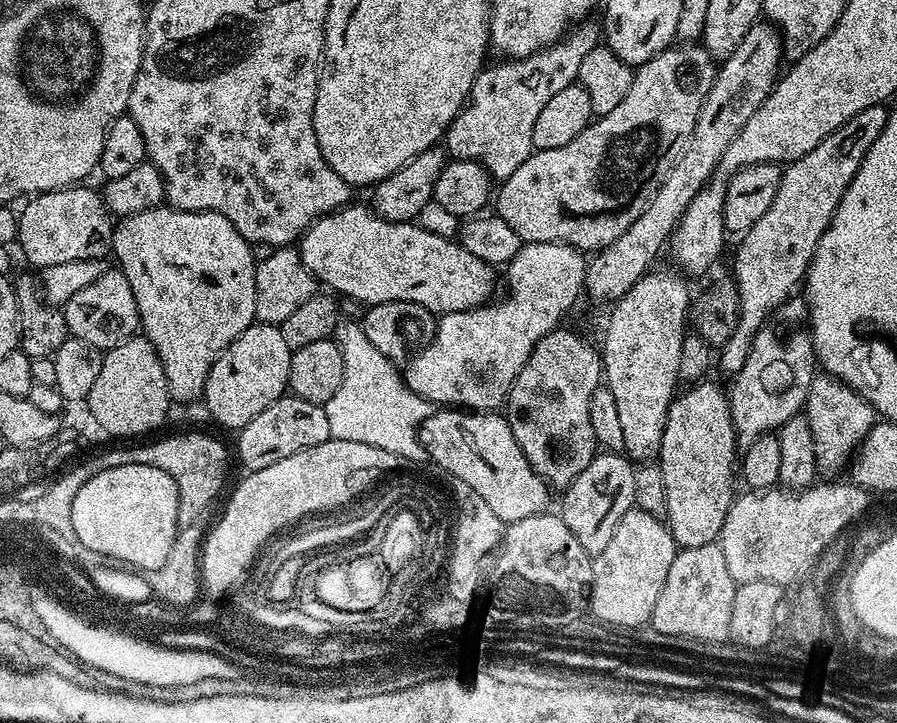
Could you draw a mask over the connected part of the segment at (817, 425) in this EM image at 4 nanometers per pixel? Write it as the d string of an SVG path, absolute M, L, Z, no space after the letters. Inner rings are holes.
M817 374L810 382L808 401L804 403L803 415L814 430L814 454L816 467L825 477L836 478L840 471L849 467L854 453L867 438L873 424L877 423L878 413L872 404L862 398L859 391L839 381L834 376Z

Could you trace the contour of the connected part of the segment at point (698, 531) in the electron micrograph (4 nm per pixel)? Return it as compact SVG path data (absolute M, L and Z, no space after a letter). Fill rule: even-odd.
M705 378L677 391L666 414L658 463L666 481L668 533L680 548L717 543L734 499L732 479L738 476L738 445L728 405L728 392Z

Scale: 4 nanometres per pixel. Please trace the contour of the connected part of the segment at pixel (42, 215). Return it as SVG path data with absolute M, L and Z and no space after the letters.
M73 186L59 188L57 192L41 192L29 199L24 213L19 213L20 225L16 231L18 245L24 251L24 256L33 264L36 270L46 266L58 266L58 262L74 262L78 258L94 258L99 260L109 255L112 246L113 217L104 204L104 197L99 191L88 186Z

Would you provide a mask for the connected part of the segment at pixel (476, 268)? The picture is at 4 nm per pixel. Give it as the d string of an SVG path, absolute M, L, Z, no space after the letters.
M357 202L349 203L343 208L339 208L336 212L327 212L324 216L316 217L316 221L304 231L303 236L298 241L298 251L302 262L306 266L306 270L316 278L321 285L324 284L325 289L331 290L337 297L347 298L349 301L355 301L360 306L371 306L374 304L388 304L391 300L398 302L406 302L407 304L419 304L428 312L433 314L443 314L445 312L461 312L462 310L474 310L482 308L485 304L493 299L492 287L496 284L497 269L491 264L482 262L482 258L474 258L474 254L470 254L470 250L461 248L455 239L439 237L436 233L431 233L430 230L421 228L416 222L406 224L395 224L389 220L384 220L378 215L373 214L367 207L364 208Z

